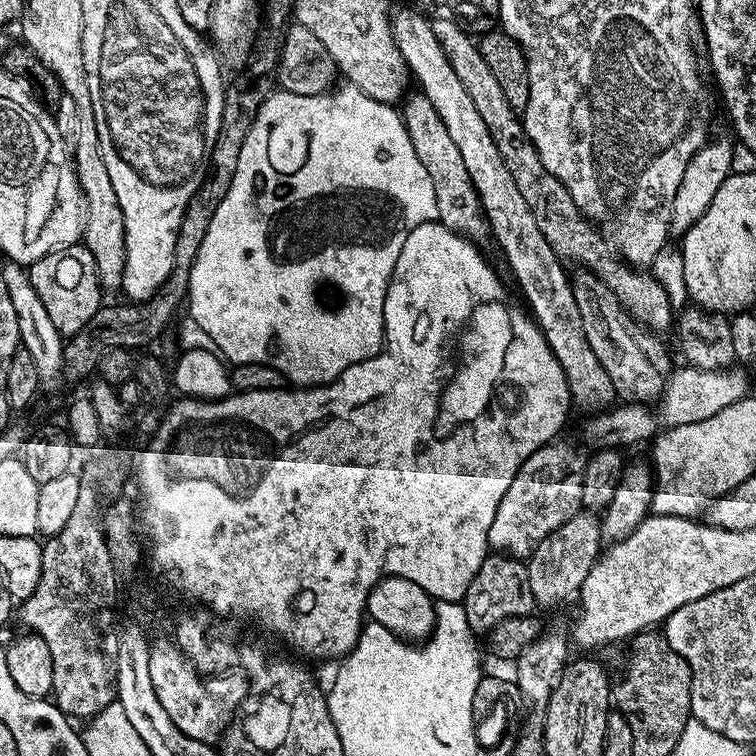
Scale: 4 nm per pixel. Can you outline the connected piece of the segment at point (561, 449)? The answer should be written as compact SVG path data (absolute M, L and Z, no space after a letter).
M560 443L546 444L530 454L518 474L514 474L514 482L510 482L510 490L502 494L498 514L494 514L494 523L490 525L489 549L506 556L527 558L532 555L538 542L542 542L542 538L558 530L562 522L581 511L586 456L574 445Z

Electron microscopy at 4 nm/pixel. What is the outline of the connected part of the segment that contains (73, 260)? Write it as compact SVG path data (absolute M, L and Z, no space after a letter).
M83 242L65 248L55 248L50 254L38 258L38 262L27 265L26 269L34 290L46 306L47 315L63 338L78 335L102 305L102 285L98 266L94 262L94 254L90 254Z

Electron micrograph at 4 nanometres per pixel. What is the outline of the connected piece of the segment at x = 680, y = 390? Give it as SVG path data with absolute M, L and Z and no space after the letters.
M685 365L673 369L660 395L662 418L667 427L692 424L714 416L732 403L747 397L749 373L740 366L728 369L693 368Z

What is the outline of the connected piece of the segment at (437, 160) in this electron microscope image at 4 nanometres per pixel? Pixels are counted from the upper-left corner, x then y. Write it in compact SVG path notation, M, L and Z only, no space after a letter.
M419 90L413 92L412 97L409 95L403 101L402 115L410 134L410 142L414 142L414 154L418 154L418 162L422 162L426 174L430 174L430 182L434 182L434 198L438 202L436 220L459 236L480 242L490 232L488 215L478 198L478 190L474 190L474 182L470 182L470 170L466 170L466 161L458 151L458 145L450 139L450 133L446 131L438 110L434 110L434 102L430 102L430 98L426 98Z

